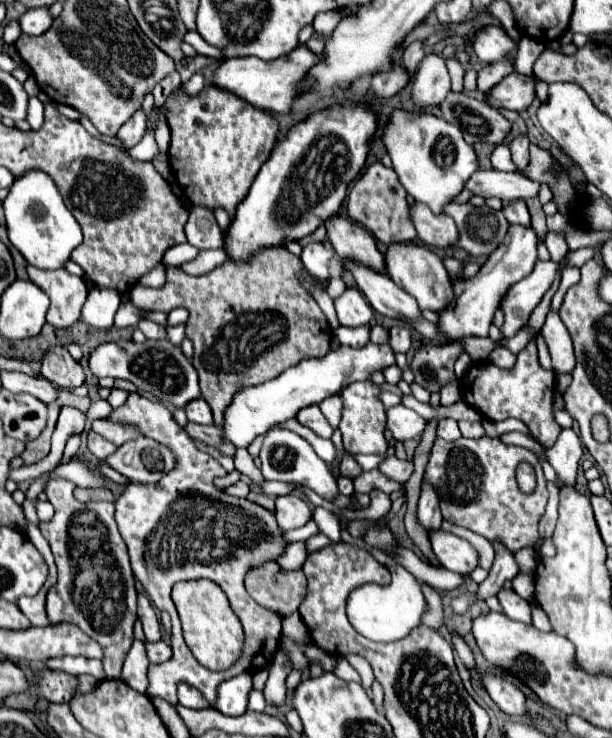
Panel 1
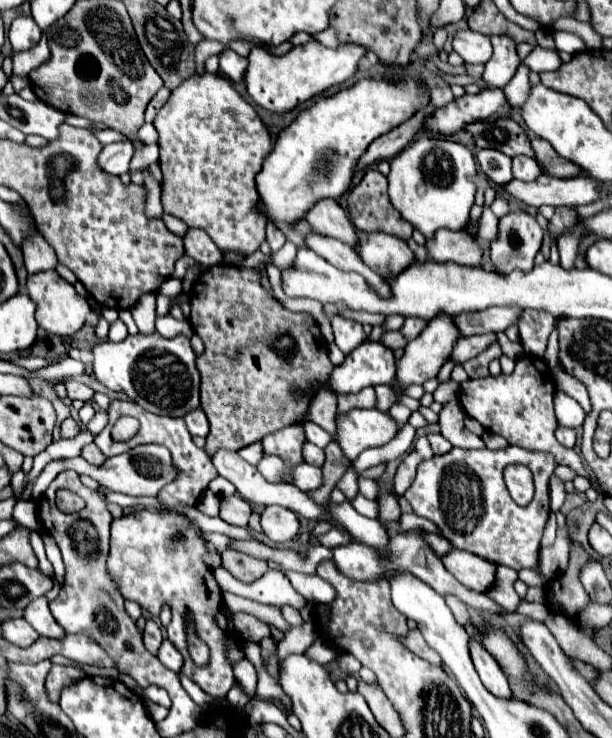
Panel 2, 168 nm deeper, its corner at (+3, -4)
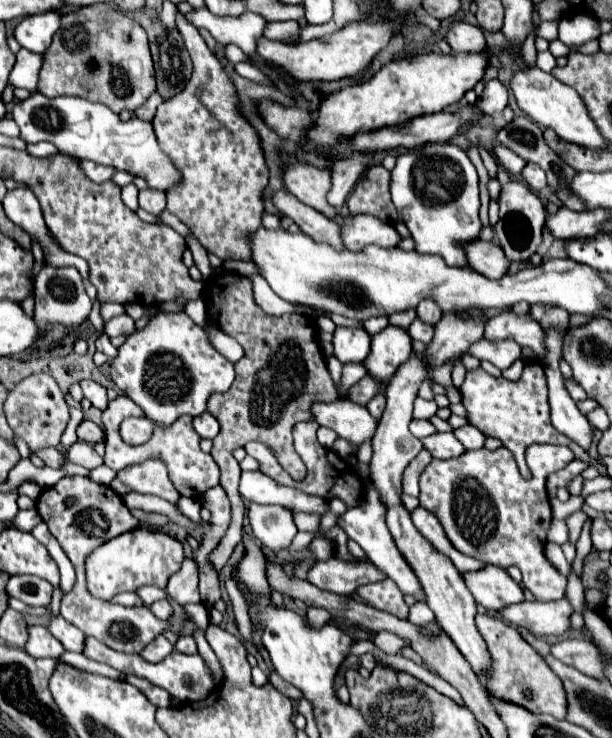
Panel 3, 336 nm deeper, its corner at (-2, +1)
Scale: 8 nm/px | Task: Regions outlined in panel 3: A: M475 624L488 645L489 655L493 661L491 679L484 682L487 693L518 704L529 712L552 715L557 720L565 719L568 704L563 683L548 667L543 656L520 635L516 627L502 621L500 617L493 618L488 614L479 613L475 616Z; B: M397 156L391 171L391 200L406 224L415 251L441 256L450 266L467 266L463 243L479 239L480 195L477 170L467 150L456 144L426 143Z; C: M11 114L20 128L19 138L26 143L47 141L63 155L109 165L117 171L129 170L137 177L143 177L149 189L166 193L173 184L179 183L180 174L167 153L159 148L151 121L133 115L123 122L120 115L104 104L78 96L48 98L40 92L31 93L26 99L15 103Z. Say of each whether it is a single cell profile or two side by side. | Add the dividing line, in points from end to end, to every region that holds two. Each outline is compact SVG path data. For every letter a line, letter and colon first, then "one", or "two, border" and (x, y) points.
A: one
B: one
C: one

